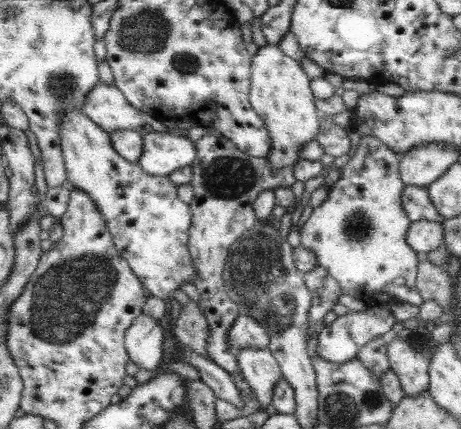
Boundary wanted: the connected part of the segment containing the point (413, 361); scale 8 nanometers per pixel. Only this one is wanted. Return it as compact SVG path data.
M420 321L416 327L413 327L413 329L405 328L403 331L399 331L399 333L393 333L391 331L386 336L387 356L390 362L390 371L393 371L393 373L397 375L405 395L409 395L409 397L417 397L417 395L421 395L423 391L427 391L429 387L430 376L428 370L430 369L431 359L435 354L435 349L440 346L437 341L433 341L434 337L433 331L429 330L422 321Z

